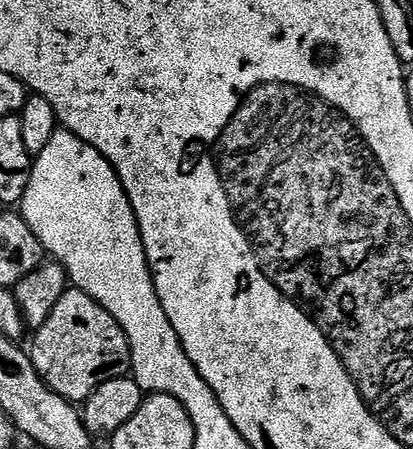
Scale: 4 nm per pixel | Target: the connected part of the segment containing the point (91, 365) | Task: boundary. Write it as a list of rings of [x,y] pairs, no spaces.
[[[75,288],[64,293],[46,324],[31,337],[30,357],[34,368],[49,388],[73,404],[84,403],[106,380],[123,378],[132,369],[130,344],[118,320],[86,292]]]

